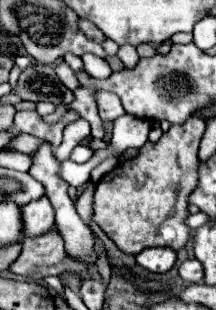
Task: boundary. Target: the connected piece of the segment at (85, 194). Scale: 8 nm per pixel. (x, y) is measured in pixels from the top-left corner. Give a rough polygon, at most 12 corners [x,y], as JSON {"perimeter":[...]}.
{"perimeter":[[96,184],[84,188],[76,210],[86,224],[92,222]]}

